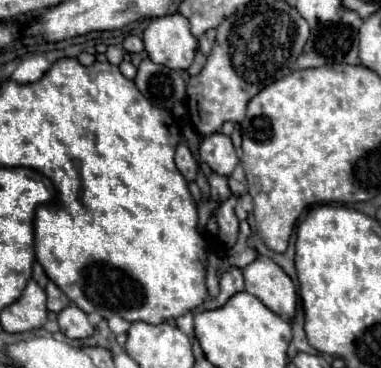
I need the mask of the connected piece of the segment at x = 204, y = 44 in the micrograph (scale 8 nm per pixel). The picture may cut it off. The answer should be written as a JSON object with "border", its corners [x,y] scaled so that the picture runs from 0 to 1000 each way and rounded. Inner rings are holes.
{"border":[[[554,79],[554,84],[543,84],[533,101],[522,101],[522,139],[543,155],[543,149],[554,144],[559,117],[564,117],[564,79]]]}

